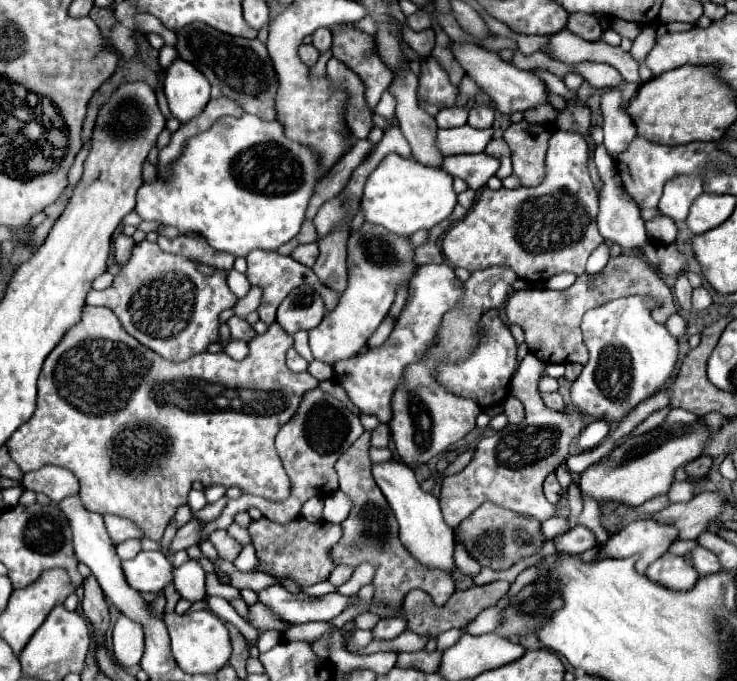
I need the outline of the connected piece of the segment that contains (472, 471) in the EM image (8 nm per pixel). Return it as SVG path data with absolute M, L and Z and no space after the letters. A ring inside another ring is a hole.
M526 354L512 378L512 394L524 404L526 418L516 426L508 424L504 430L482 438L470 464L462 472L444 478L442 514L444 522L450 528L456 528L486 500L500 504L502 508L508 508L512 512L538 518L540 522L556 516L558 506L546 500L542 492L542 482L566 460L572 440L582 432L584 426L580 412L556 412L542 404L536 386L544 366L546 364L538 360L534 354ZM478 464L488 470L478 470Z

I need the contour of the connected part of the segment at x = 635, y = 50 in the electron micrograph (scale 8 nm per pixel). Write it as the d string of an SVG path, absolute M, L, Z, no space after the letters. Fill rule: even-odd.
M646 26L640 36L634 40L632 44L632 56L638 60L638 62L644 62L646 54L652 50L654 46L654 40L656 40L656 28L654 26Z

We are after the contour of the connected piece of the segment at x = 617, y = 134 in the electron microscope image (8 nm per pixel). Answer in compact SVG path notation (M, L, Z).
M610 88L602 94L602 116L604 116L604 146L612 158L618 158L636 136L636 126L626 112L626 104L622 100L622 92L618 88Z

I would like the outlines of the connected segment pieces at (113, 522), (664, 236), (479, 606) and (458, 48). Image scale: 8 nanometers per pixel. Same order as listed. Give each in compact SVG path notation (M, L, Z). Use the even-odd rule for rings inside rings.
M108 514L108 516L104 516L104 522L108 524L108 534L114 544L120 544L128 538L144 538L144 530L140 526L136 528L134 522L130 522L130 520Z
M658 216L650 222L646 222L646 232L650 240L658 242L674 242L676 240L676 224L668 216Z
M492 582L486 586L472 586L462 592L454 592L444 606L436 606L434 600L424 590L410 590L404 598L404 616L406 616L406 630L420 634L420 636L438 636L450 628L466 628L482 610L494 606L506 592L508 582Z
M452 42L452 50L454 50L456 60L464 68L464 72L470 78L474 78L474 82L492 98L492 102L496 104L496 108L502 114L512 114L516 110L526 112L526 110L532 110L532 108L548 102L548 90L546 90L544 82L538 76L534 76L532 72L520 70L520 68L504 62L498 56L498 52L488 52L480 46L466 44L466 42Z

